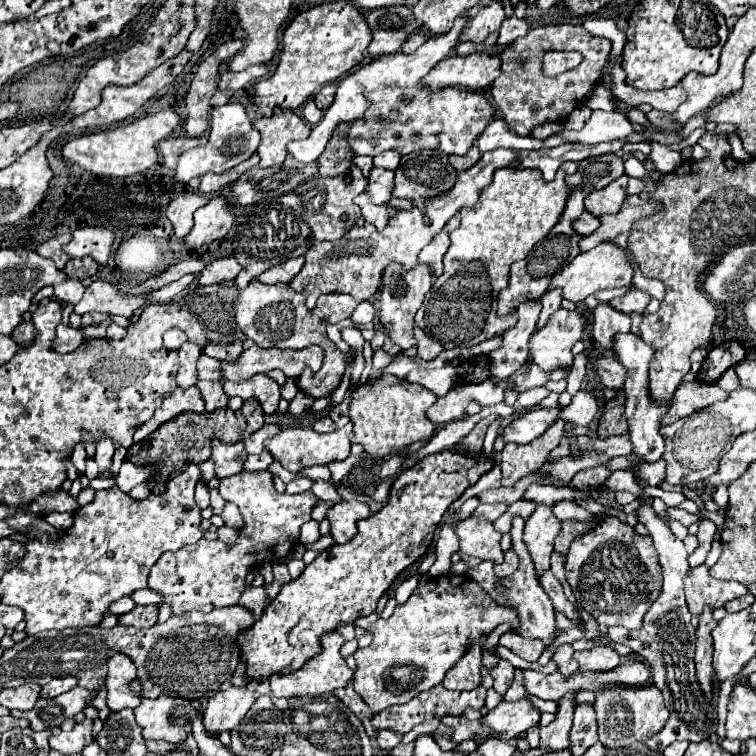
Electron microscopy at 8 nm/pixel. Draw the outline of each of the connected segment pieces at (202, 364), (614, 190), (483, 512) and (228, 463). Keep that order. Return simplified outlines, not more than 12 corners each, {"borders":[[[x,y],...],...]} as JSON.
{"borders":[[[201,351],[197,362],[201,380],[218,381],[222,368]],[[628,176],[584,198],[594,216],[618,212],[626,200]],[[480,504],[472,516],[498,520],[506,504]],[[214,440],[210,458],[216,478],[242,472],[244,444]]]}

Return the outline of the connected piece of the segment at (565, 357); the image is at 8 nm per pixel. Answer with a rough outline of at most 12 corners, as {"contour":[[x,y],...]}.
{"contour":[[556,310],[530,338],[544,372],[572,368],[570,348],[582,338],[578,312]]}

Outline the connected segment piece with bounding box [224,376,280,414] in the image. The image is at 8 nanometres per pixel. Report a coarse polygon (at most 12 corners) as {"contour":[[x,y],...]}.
{"contour":[[268,376],[224,382],[230,398],[258,400],[266,414],[278,410],[280,386]]}

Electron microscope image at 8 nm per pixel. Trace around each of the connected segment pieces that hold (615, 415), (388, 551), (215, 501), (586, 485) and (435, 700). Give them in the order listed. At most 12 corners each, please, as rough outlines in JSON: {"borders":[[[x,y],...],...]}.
{"borders":[[[620,390],[606,402],[598,438],[628,432],[624,396]],[[494,460],[404,470],[238,638],[246,676],[296,672],[372,614]],[[209,489],[210,507],[214,515],[221,515],[226,501],[218,489]],[[598,466],[578,472],[572,484],[580,491],[602,485],[610,471]],[[442,684],[372,718],[374,730],[410,732],[428,718],[482,710],[486,688]]]}

